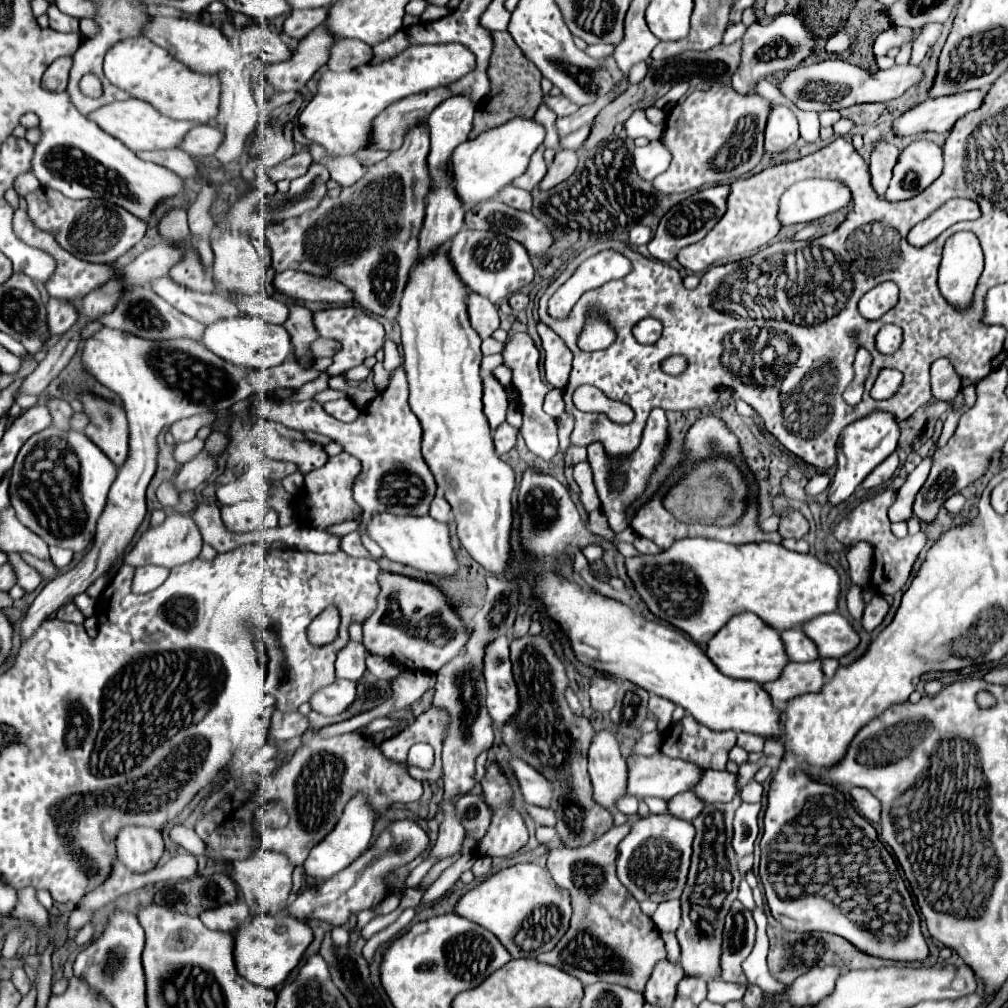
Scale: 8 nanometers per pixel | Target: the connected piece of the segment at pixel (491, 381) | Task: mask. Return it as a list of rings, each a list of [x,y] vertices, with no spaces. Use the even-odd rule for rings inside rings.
[[[493,376],[483,378],[483,412],[489,420],[491,430],[497,430],[505,422],[507,406],[509,402],[505,388]]]

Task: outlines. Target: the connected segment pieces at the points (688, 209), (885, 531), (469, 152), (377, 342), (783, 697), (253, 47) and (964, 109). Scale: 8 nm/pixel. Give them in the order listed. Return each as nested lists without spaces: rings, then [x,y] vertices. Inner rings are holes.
[[[713,186],[701,192],[695,192],[693,196],[685,198],[683,202],[675,204],[659,222],[655,236],[651,238],[651,242],[647,244],[647,250],[653,258],[661,260],[661,262],[671,262],[677,252],[683,246],[689,246],[693,242],[699,242],[723,216],[725,208],[727,208],[727,194],[729,194],[729,186]]]
[[[885,490],[883,494],[877,494],[871,500],[861,502],[857,508],[837,524],[835,528],[835,538],[845,544],[845,546],[855,546],[857,542],[867,542],[873,546],[873,570],[871,570],[871,586],[875,588],[877,594],[881,596],[893,596],[895,592],[899,592],[905,582],[909,580],[913,562],[917,558],[917,554],[921,552],[921,548],[925,546],[927,534],[919,532],[913,536],[907,536],[906,540],[899,540],[891,534],[889,530],[889,520],[887,520],[887,508],[891,506],[891,502],[895,500],[895,492],[893,490]]]
[[[513,118],[499,128],[491,128],[477,138],[459,144],[451,154],[449,170],[453,178],[453,190],[463,206],[479,204],[497,196],[503,186],[507,186],[527,170],[531,154],[539,144],[543,144],[543,140],[545,128],[541,124],[527,118]]]
[[[345,306],[345,308],[327,308],[327,310],[319,310],[313,314],[315,316],[315,328],[319,330],[319,334],[323,338],[333,338],[337,342],[343,344],[343,348],[335,354],[335,362],[333,366],[329,368],[329,374],[331,376],[337,376],[353,366],[359,366],[363,364],[365,358],[369,356],[375,356],[377,350],[383,348],[383,340],[385,340],[385,330],[383,326],[367,316],[361,308],[355,308],[355,306]]]
[[[815,660],[807,664],[797,664],[797,662],[785,664],[781,676],[773,682],[763,684],[763,690],[771,696],[771,702],[775,706],[781,706],[795,696],[801,696],[807,692],[819,692],[821,686],[823,686],[821,662]]]
[[[253,24],[243,28],[239,32],[239,40],[247,54],[263,60],[265,64],[285,62],[287,58],[291,58],[291,50],[283,42],[285,36],[271,32],[265,24]]]
[[[971,90],[963,94],[951,94],[943,98],[929,98],[921,102],[919,106],[913,106],[911,110],[903,112],[893,120],[893,134],[903,136],[915,136],[919,132],[949,132],[957,118],[965,116],[971,110],[977,110],[985,98],[983,90]]]

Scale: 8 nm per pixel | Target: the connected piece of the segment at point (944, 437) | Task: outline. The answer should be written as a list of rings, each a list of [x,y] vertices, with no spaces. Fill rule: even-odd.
[[[953,410],[953,412],[947,416],[947,420],[945,420],[945,424],[943,424],[943,430],[941,430],[941,436],[939,436],[939,440],[937,440],[937,444],[935,444],[933,450],[943,448],[943,446],[947,444],[947,440],[953,436],[953,432],[955,432],[955,428],[957,428],[959,418],[961,418],[961,412],[957,412],[957,410]]]

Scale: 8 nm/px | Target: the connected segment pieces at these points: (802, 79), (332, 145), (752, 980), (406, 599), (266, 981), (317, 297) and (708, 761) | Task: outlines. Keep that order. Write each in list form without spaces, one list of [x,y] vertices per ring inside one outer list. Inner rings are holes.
[[[823,60],[811,66],[799,66],[787,72],[777,84],[779,92],[791,100],[799,110],[841,110],[863,102],[889,102],[899,98],[907,88],[915,86],[923,78],[919,66],[893,66],[889,70],[867,72],[843,60]]]
[[[427,44],[409,46],[393,58],[379,64],[363,64],[349,72],[327,70],[319,78],[317,94],[299,114],[299,128],[307,140],[321,144],[327,156],[355,156],[359,150],[371,146],[371,120],[385,108],[405,96],[451,84],[467,74],[471,66],[475,66],[475,58],[471,58],[471,52],[465,46]]]
[[[755,906],[753,910],[753,918],[757,922],[757,940],[755,940],[755,948],[753,954],[747,956],[747,960],[743,962],[743,970],[747,974],[747,982],[753,986],[759,986],[765,994],[777,994],[783,992],[785,986],[771,980],[771,974],[767,970],[765,958],[767,958],[767,950],[769,950],[769,940],[765,934],[765,926],[767,926],[767,918],[761,906]]]
[[[387,574],[379,578],[379,608],[363,626],[363,644],[369,652],[399,662],[405,670],[427,670],[435,674],[443,662],[463,650],[467,644],[467,628],[447,604],[441,590],[431,584],[401,576]]]
[[[259,914],[249,924],[241,926],[235,934],[235,946],[233,946],[233,958],[237,972],[259,986],[265,988],[277,988],[285,982],[289,972],[299,964],[303,952],[313,940],[311,928],[291,916],[271,916],[271,914]]]
[[[295,270],[279,272],[273,280],[273,288],[287,298],[302,302],[343,304],[353,300],[351,290],[347,290],[347,286],[343,286],[341,282]]]
[[[689,714],[673,726],[661,746],[661,752],[671,758],[697,764],[703,770],[725,770],[727,754],[737,742],[735,732],[713,732],[695,722]],[[673,726],[677,726],[677,730]]]

